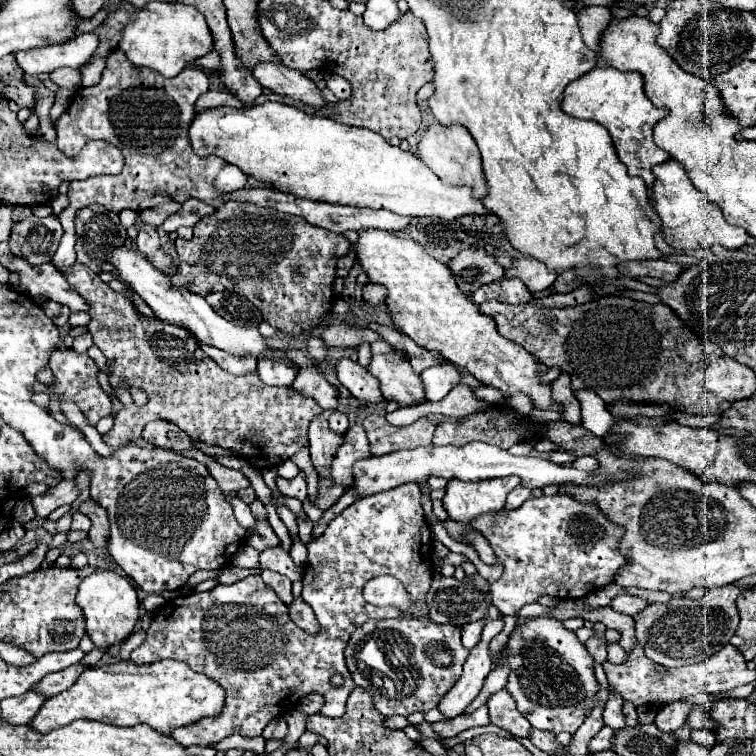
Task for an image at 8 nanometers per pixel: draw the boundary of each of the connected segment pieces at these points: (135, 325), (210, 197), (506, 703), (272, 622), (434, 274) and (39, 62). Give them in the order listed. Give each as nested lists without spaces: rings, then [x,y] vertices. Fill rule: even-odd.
[[[75,262],[65,272],[71,272],[71,274],[65,276],[69,286],[71,286],[71,290],[79,292],[91,304],[93,330],[89,330],[89,332],[91,332],[91,336],[95,340],[95,346],[99,346],[99,350],[107,358],[107,364],[111,368],[109,382],[115,388],[115,396],[125,406],[125,410],[115,414],[115,426],[103,436],[105,444],[119,448],[119,446],[127,444],[129,440],[139,440],[145,424],[149,424],[153,420],[165,420],[165,422],[171,422],[171,424],[179,426],[181,430],[185,430],[195,440],[201,440],[201,442],[207,442],[207,444],[213,444],[213,446],[221,446],[221,448],[233,450],[237,456],[249,460],[251,465],[259,470],[269,468],[269,466],[279,466],[283,460],[291,458],[303,446],[307,446],[307,428],[309,428],[309,422],[315,416],[319,416],[319,412],[323,410],[313,398],[305,398],[305,396],[301,396],[293,388],[267,386],[267,384],[263,384],[259,380],[257,372],[233,376],[227,370],[221,370],[211,358],[207,358],[203,354],[203,350],[189,336],[187,330],[183,330],[179,326],[171,326],[171,324],[163,322],[159,318],[145,318],[145,316],[141,316],[135,310],[131,300],[127,300],[119,292],[113,292],[87,266]],[[123,382],[127,386],[143,388],[149,394],[149,402],[145,406],[135,406],[133,400],[131,400],[129,390],[121,386]],[[257,460],[267,462],[266,467],[253,465],[253,462],[257,462]]]
[[[113,50],[107,56],[107,68],[101,82],[75,92],[71,106],[55,122],[59,150],[73,158],[81,152],[87,140],[115,140],[125,156],[125,166],[117,176],[93,176],[71,182],[67,192],[69,206],[59,214],[65,234],[53,258],[55,266],[75,262],[75,214],[89,204],[101,204],[119,214],[125,208],[143,212],[167,198],[175,202],[197,198],[205,204],[243,200],[241,194],[221,194],[215,190],[213,180],[225,162],[217,156],[199,158],[187,140],[187,130],[195,116],[195,100],[207,90],[209,78],[203,70],[187,68],[175,78],[165,78],[149,68],[133,68],[121,50]],[[129,90],[135,90],[135,94]]]
[[[505,688],[495,692],[489,698],[487,706],[489,706],[491,724],[507,730],[515,738],[529,738],[531,736],[531,724],[515,708],[515,700],[511,698],[511,694]]]
[[[403,484],[391,492],[381,492],[379,496],[367,496],[363,500],[357,500],[349,508],[345,508],[335,520],[329,522],[323,536],[315,538],[307,544],[309,550],[309,562],[305,564],[302,579],[303,600],[317,612],[317,620],[321,624],[321,634],[309,636],[303,632],[287,614],[287,606],[279,600],[279,596],[261,580],[261,576],[249,576],[241,582],[235,582],[231,586],[219,584],[209,592],[191,592],[187,596],[179,596],[169,600],[157,616],[153,618],[147,640],[143,646],[131,652],[133,664],[155,664],[159,660],[171,658],[181,660],[189,664],[193,672],[201,672],[215,680],[225,690],[225,706],[217,716],[207,716],[191,726],[183,726],[177,732],[171,732],[183,746],[199,744],[209,746],[211,742],[219,742],[227,736],[231,736],[235,730],[245,736],[261,736],[263,728],[271,722],[271,718],[283,716],[287,710],[295,708],[297,702],[317,692],[321,696],[331,696],[333,686],[329,684],[331,676],[339,672],[345,678],[345,684],[337,690],[337,700],[327,698],[325,716],[343,716],[345,712],[345,700],[349,698],[349,692],[355,688],[351,674],[345,664],[343,650],[355,632],[357,626],[361,626],[369,618],[423,618],[427,616],[425,608],[425,594],[431,586],[431,532],[429,524],[425,520],[423,508],[421,508],[421,492],[417,484]],[[379,574],[391,574],[395,576],[407,590],[407,594],[413,598],[413,606],[409,612],[401,612],[399,608],[379,608],[363,598],[363,586],[367,580],[379,576]]]
[[[361,230],[359,232],[359,240],[355,244],[357,250],[357,258],[363,266],[363,270],[367,272],[369,280],[375,284],[383,284],[389,290],[387,296],[387,312],[395,322],[395,328],[401,330],[403,334],[407,334],[415,344],[427,348],[427,350],[437,350],[441,352],[441,356],[459,366],[465,368],[469,374],[473,374],[483,386],[491,386],[501,390],[503,398],[501,404],[507,404],[509,398],[517,392],[523,392],[525,396],[531,398],[533,406],[539,410],[559,410],[563,412],[561,404],[557,404],[551,396],[551,382],[541,382],[539,374],[545,374],[549,368],[545,364],[541,364],[535,356],[531,356],[527,350],[519,348],[515,342],[503,338],[497,332],[495,320],[491,316],[481,314],[479,306],[469,300],[467,294],[463,294],[455,282],[455,278],[451,276],[451,270],[437,262],[435,258],[431,258],[415,240],[405,240],[399,238],[387,230]]]
[[[87,32],[87,34],[79,34],[67,44],[19,50],[15,56],[17,56],[17,64],[25,70],[25,74],[37,76],[37,74],[49,74],[61,66],[81,68],[93,58],[97,44],[99,44],[97,36],[93,32]]]

